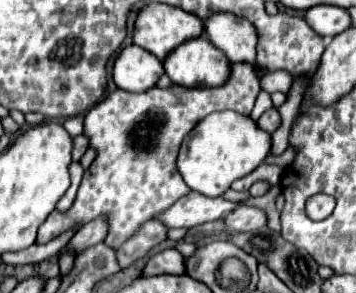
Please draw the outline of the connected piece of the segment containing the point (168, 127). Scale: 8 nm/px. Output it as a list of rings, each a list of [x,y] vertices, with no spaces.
[[[232,61],[230,79],[226,79],[222,87],[194,89],[170,85],[166,89],[152,87],[144,93],[128,93],[122,89],[108,93],[88,111],[84,121],[84,133],[98,155],[84,172],[86,175],[78,189],[78,197],[66,215],[58,211],[48,215],[46,223],[42,223],[38,229],[36,243],[48,243],[76,223],[84,225],[98,215],[108,213],[110,231],[106,235],[106,245],[116,249],[144,221],[150,221],[156,213],[162,213],[180,197],[190,193],[180,173],[176,171],[176,155],[184,135],[214,111],[232,109],[240,115],[250,115],[258,93],[260,85],[256,69],[250,63]]]

